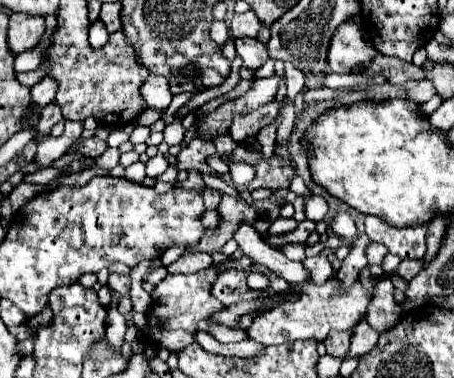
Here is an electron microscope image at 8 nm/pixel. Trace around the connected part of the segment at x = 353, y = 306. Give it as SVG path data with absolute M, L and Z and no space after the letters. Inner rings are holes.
M330 279L324 285L304 285L300 287L300 299L294 303L278 303L272 309L264 309L264 303L261 299L248 301L248 303L236 303L226 307L224 311L220 311L218 315L214 315L214 323L226 325L226 327L236 327L236 321L240 315L250 313L250 311L258 311L258 317L254 319L254 323L248 329L250 339L262 343L262 345L280 345L286 343L290 339L316 339L316 341L324 341L328 337L328 333L332 329L338 331L346 331L352 325L356 325L364 313L366 313L366 305L372 299L372 293L364 291L360 283L354 283L348 291L340 287L340 283L336 279Z

